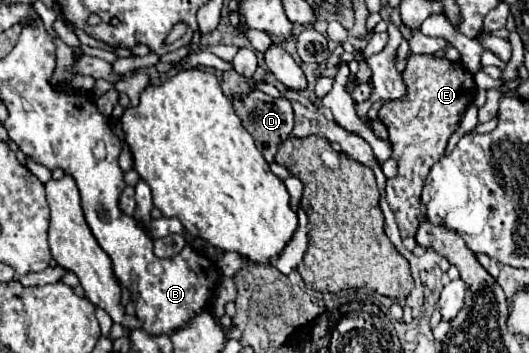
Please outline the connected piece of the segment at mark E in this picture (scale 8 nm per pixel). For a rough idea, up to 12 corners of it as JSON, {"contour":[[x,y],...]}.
{"contour":[[408,58],[406,102],[386,102],[398,174],[386,200],[402,238],[420,192],[474,100],[472,74],[446,58]]}

